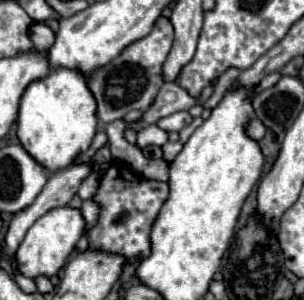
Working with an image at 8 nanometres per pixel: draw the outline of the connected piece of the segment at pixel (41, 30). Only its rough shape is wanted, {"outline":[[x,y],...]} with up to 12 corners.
{"outline":[[34,23],[30,39],[38,51],[54,45],[56,35],[48,25]]}

